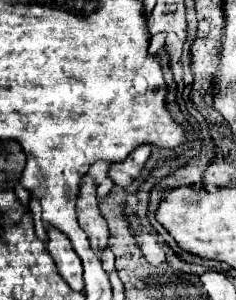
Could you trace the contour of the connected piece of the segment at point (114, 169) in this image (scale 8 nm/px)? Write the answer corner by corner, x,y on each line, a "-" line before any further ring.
150,144
146,146
138,146
134,152
130,152
130,156
124,162
116,162
110,164
110,178
114,184
118,184
120,188
128,188
132,186
134,180
140,178
148,158
150,158

